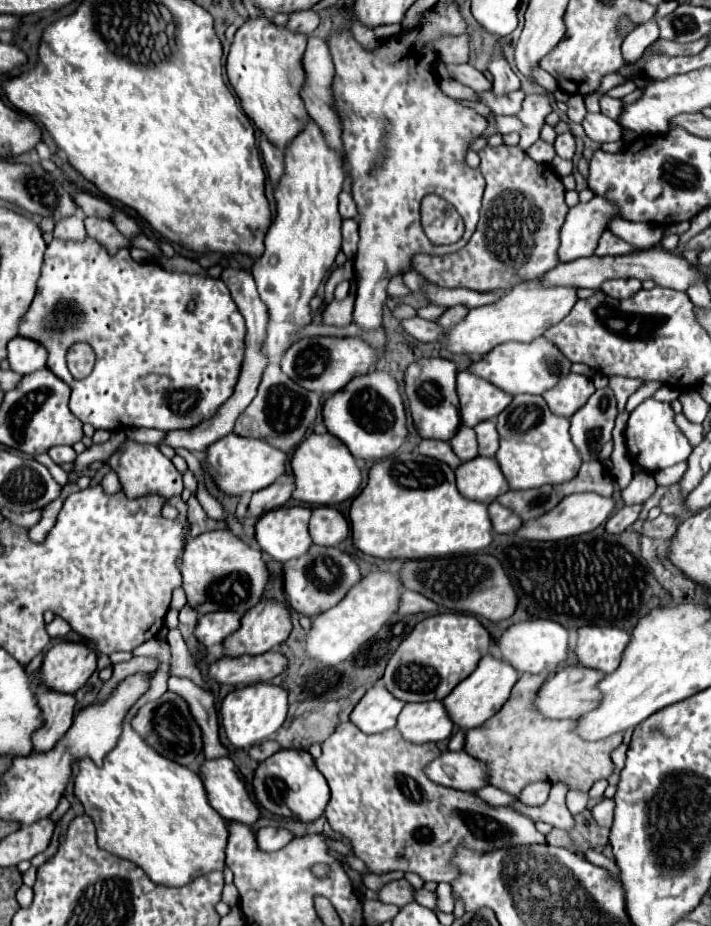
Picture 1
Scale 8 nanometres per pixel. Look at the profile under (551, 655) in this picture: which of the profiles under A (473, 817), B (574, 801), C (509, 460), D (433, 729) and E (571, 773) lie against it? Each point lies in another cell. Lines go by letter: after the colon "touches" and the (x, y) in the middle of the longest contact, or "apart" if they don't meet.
A: apart
B: apart
C: apart
D: apart
E: touches (537, 673)

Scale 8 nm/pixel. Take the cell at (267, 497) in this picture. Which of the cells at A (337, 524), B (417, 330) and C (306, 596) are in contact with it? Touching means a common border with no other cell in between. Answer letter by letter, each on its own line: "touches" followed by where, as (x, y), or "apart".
A: apart
B: apart
C: apart

